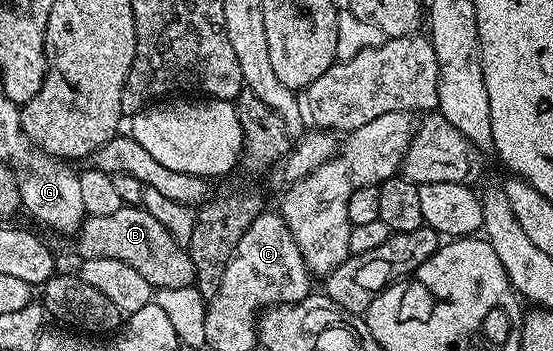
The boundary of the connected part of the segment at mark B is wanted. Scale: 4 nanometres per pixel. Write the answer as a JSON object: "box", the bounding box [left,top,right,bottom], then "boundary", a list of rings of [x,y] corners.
{"box":[75,205,195,289],"boundary":[[[122,205],[115,209],[115,213],[107,213],[104,217],[86,215],[77,231],[75,242],[82,260],[114,258],[116,261],[123,261],[137,269],[153,289],[194,286],[195,265],[188,250],[176,243],[171,233],[167,233],[167,229],[163,229],[163,225],[159,225],[159,221],[155,221],[155,217],[151,217],[151,213],[147,213],[140,205]]]}

